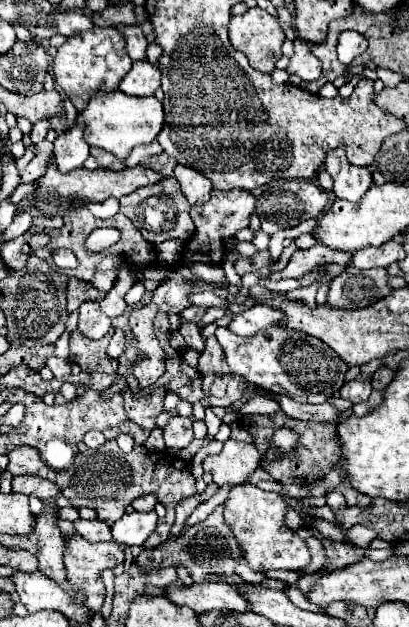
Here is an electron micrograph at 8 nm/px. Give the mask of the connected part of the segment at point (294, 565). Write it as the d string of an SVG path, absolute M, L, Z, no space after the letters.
M252 484L234 486L224 502L224 522L230 526L236 536L246 564L254 572L270 572L270 570L302 570L310 564L310 554L306 540L296 536L284 524L288 506L284 498L276 492L264 492Z

